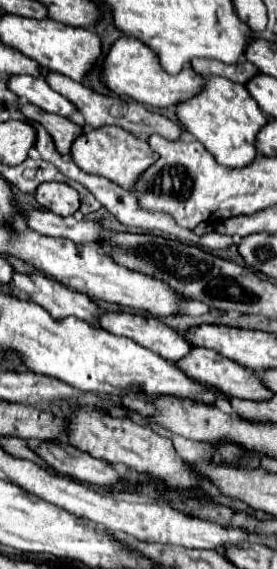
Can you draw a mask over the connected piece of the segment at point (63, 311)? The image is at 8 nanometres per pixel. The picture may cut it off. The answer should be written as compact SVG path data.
M31 274L29 276L31 282L35 284L35 292L29 294L29 298L43 306L47 312L53 314L53 318L67 318L67 316L77 316L93 326L99 328L97 314L99 308L89 300L87 294L69 290L67 286L63 286L61 282L55 282L53 278L45 276L45 274Z

